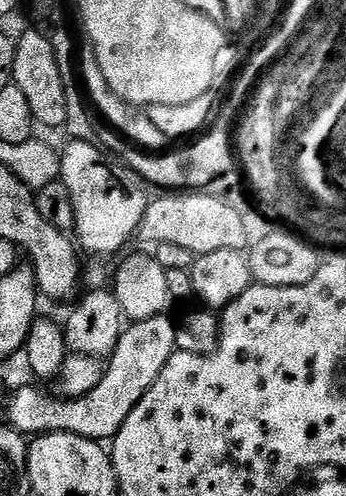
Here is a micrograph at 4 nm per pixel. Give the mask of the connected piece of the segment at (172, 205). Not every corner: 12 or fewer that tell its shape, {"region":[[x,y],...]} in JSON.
{"region":[[205,193],[151,198],[137,238],[243,250],[242,215]]}

